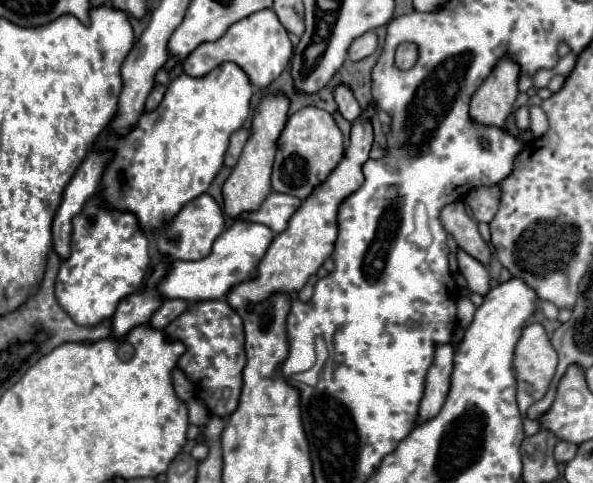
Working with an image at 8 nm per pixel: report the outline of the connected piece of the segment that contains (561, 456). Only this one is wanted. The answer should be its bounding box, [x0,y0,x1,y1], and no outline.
[555,440,577,462]

